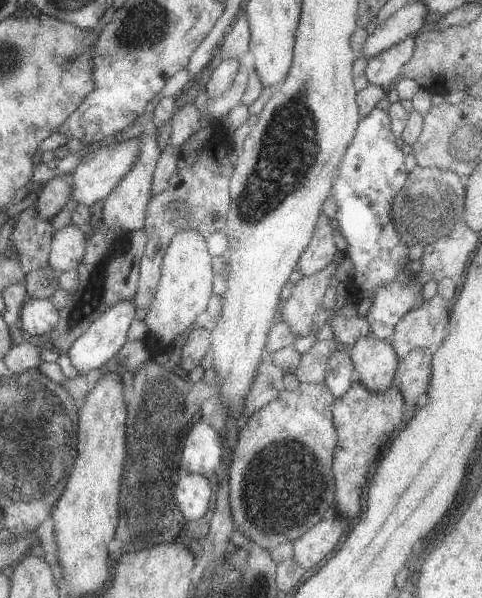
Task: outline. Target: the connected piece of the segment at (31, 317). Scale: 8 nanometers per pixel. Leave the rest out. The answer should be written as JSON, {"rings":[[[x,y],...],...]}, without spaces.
{"rings":[[[25,299],[23,307],[19,309],[19,323],[21,327],[35,337],[43,333],[51,333],[51,329],[59,321],[59,309],[53,307],[49,299]]]}

